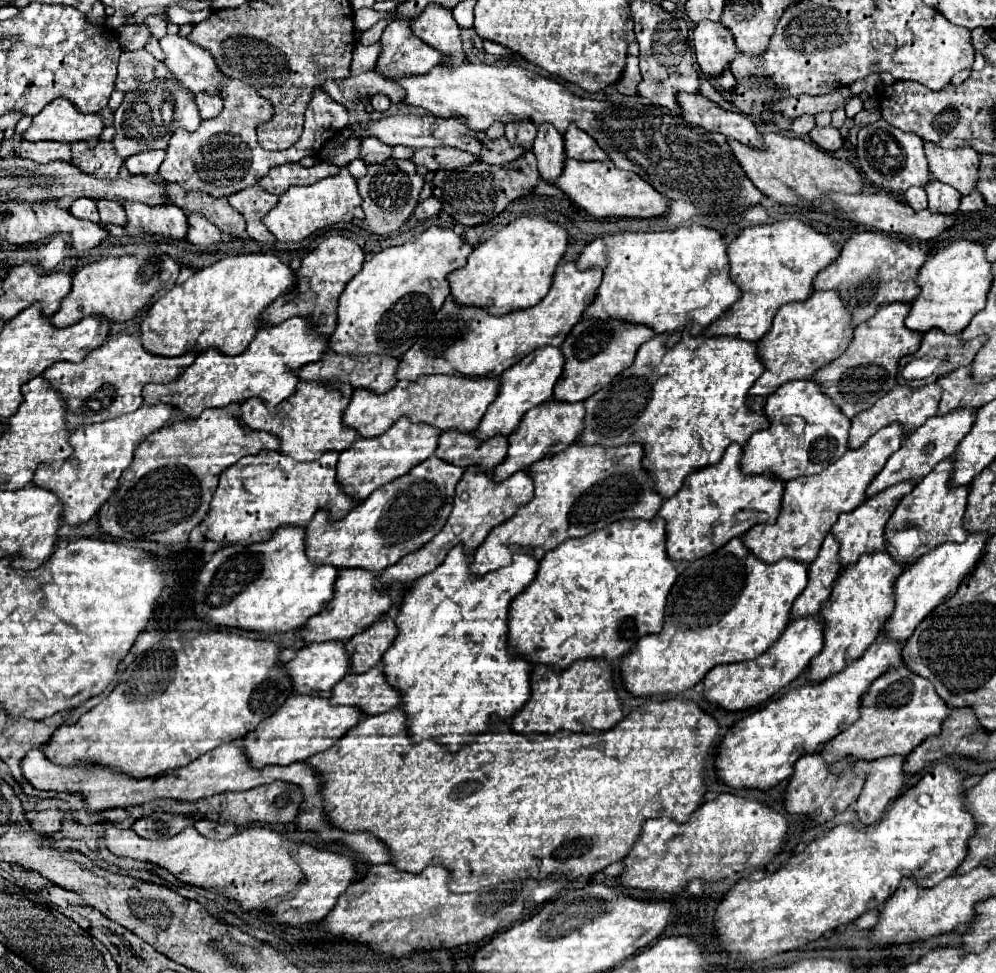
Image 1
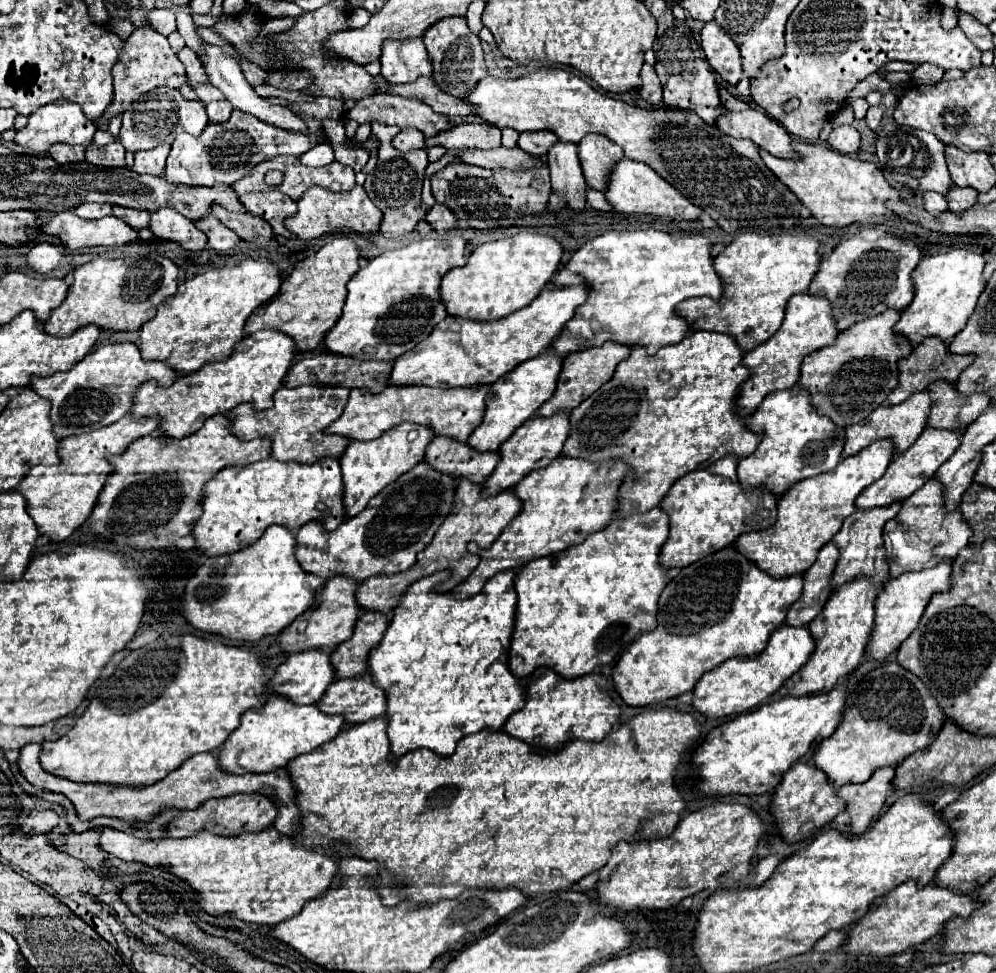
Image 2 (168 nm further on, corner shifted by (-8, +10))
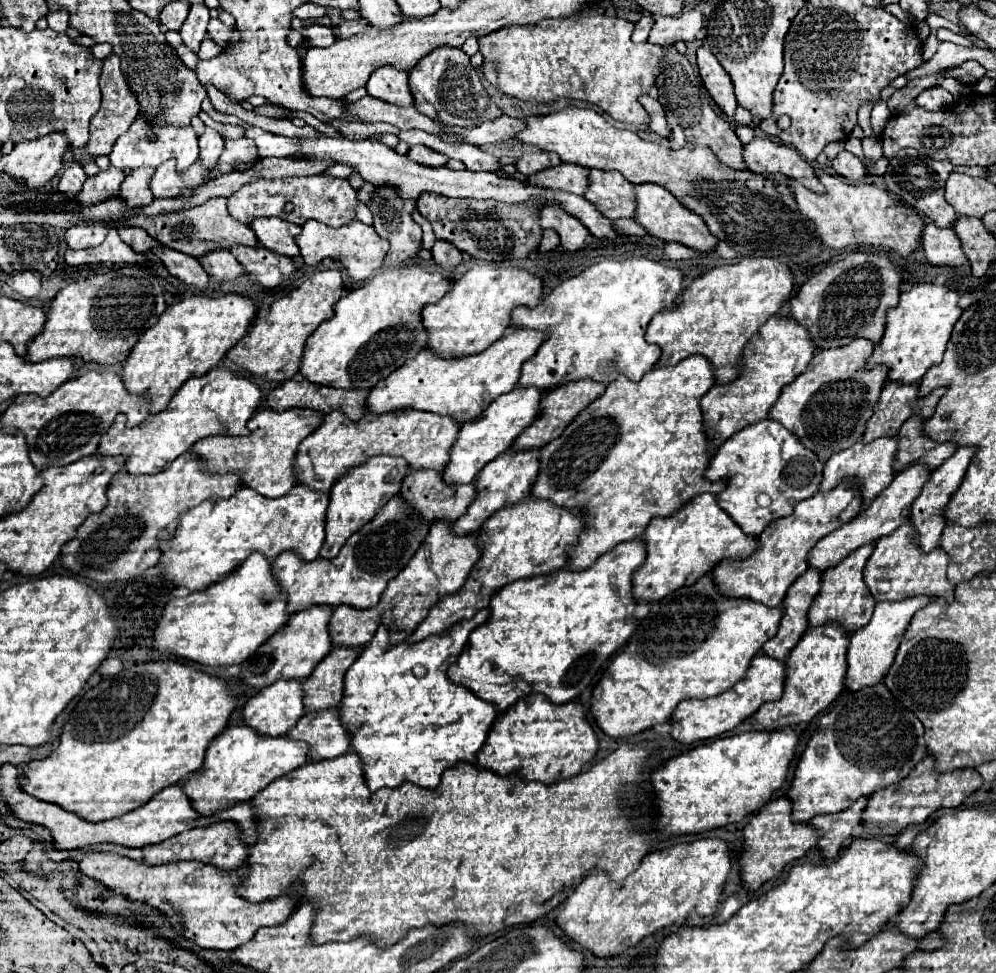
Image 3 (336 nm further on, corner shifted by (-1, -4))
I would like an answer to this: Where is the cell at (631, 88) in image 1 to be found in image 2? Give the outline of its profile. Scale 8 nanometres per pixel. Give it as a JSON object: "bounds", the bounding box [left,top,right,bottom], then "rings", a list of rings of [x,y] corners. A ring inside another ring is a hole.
{"bounds":[638,64,662,106],"rings":[[[644,64],[640,76],[642,76],[642,88],[638,94],[644,100],[648,100],[652,106],[660,106],[662,104],[662,84],[656,76],[656,70],[650,64]]]}

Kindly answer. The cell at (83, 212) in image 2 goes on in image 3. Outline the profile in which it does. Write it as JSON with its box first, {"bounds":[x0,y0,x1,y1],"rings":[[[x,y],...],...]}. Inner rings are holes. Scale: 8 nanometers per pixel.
{"bounds":[65,224,107,248],"rings":[[[77,224],[65,230],[65,242],[69,248],[89,248],[101,244],[107,232],[107,224]]]}

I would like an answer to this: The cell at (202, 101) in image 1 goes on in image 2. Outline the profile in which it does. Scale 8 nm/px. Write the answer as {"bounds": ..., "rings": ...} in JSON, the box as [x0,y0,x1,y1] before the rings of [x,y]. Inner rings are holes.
{"bounds":[206,100,232,124],"rings":[[[228,100],[208,102],[206,104],[206,112],[208,112],[208,122],[210,124],[222,124],[222,122],[228,122],[228,118],[232,114],[232,108],[230,108]]]}

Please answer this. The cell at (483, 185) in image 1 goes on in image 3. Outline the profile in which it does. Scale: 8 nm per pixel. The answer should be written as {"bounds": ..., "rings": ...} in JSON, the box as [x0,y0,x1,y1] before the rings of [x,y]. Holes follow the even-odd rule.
{"bounds":[417,192,543,262],"rings":[[[423,192],[417,200],[417,210],[425,216],[435,236],[451,242],[461,252],[473,258],[503,262],[511,258],[527,258],[531,250],[539,246],[543,228],[539,224],[541,198],[535,196],[521,204],[503,204],[495,200],[469,200],[469,198],[447,198],[433,192]]]}

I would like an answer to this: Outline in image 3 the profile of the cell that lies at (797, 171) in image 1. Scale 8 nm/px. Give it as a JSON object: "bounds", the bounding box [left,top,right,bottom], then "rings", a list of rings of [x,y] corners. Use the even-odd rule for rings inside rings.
{"bounds":[787,170,925,256],"rings":[[[817,170],[815,174],[825,186],[823,194],[811,192],[801,182],[791,178],[787,178],[787,184],[795,194],[801,214],[815,222],[815,232],[825,246],[839,250],[855,244],[875,244],[887,246],[889,250],[895,250],[901,256],[911,254],[919,246],[919,236],[923,232],[925,222],[917,210],[895,202],[885,190],[873,184],[851,184],[837,174],[827,174],[823,170]]]}

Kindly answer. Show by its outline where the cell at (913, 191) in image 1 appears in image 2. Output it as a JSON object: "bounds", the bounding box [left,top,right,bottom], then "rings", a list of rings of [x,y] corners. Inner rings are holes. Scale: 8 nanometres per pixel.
{"bounds":[924,192,948,216],"rings":[[[926,192],[924,194],[924,208],[932,214],[932,216],[940,216],[942,212],[946,212],[948,210],[948,202],[946,202],[946,198],[942,196],[942,194],[938,194],[938,192]]]}

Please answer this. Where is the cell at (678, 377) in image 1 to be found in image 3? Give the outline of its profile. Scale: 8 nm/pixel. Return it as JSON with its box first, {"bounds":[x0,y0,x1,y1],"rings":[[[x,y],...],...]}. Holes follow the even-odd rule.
{"bounds":[531,354,727,570],"rings":[[[693,354],[675,366],[663,366],[649,370],[639,382],[617,376],[605,394],[591,402],[559,438],[541,448],[541,470],[531,494],[535,498],[547,498],[557,506],[579,506],[589,512],[589,528],[579,538],[579,544],[569,550],[569,566],[583,570],[595,564],[595,560],[613,550],[619,542],[641,536],[655,516],[669,516],[697,494],[719,494],[727,480],[711,482],[705,478],[705,470],[711,462],[709,438],[703,428],[701,398],[715,384],[715,368],[701,354]]]}

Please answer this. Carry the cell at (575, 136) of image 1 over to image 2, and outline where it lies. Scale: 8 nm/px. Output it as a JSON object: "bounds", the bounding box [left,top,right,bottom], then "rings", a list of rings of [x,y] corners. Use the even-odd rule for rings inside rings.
{"bounds":[578,134,624,192],"rings":[[[590,134],[578,144],[578,156],[586,176],[586,184],[594,190],[604,192],[608,176],[612,168],[624,158],[624,152],[622,148],[618,148],[618,144],[606,140],[604,136]]]}

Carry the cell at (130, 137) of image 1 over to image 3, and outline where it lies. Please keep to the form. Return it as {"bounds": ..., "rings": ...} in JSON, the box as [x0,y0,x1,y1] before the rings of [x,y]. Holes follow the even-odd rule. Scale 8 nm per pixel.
{"bounds":[109,116,199,170],"rings":[[[139,116],[131,128],[127,130],[127,134],[123,134],[111,154],[109,160],[115,168],[119,170],[131,170],[131,168],[139,168],[139,166],[159,166],[161,162],[175,158],[177,160],[177,168],[185,170],[189,168],[197,158],[199,158],[199,146],[197,146],[197,134],[195,130],[189,126],[167,126],[167,122],[147,122],[147,118]]]}

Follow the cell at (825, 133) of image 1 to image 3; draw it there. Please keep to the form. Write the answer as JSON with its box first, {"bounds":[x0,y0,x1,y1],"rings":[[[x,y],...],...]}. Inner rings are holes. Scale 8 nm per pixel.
{"bounds":[829,150,867,182],"rings":[[[847,150],[839,152],[829,164],[831,164],[831,168],[833,168],[839,176],[843,176],[843,178],[847,178],[847,180],[851,180],[851,182],[857,182],[861,176],[867,174],[863,162],[861,162],[857,156],[853,156],[851,152],[847,152]]]}

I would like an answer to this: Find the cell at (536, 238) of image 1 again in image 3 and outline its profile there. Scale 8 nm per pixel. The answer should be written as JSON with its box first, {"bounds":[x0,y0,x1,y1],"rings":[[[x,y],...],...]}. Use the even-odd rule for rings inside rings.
{"bounds":[423,266,541,356],"rings":[[[473,266],[435,304],[423,308],[423,326],[429,330],[429,344],[441,356],[477,354],[489,348],[511,328],[511,312],[517,306],[537,306],[541,302],[541,278],[515,266]]]}

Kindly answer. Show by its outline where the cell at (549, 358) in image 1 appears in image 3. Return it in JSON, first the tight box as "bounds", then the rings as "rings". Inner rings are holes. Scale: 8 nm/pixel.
{"bounds":[443,386,543,484],"rings":[[[517,386],[511,392],[501,394],[499,398],[495,398],[479,418],[475,418],[471,422],[465,422],[459,430],[459,436],[457,436],[455,444],[453,444],[451,460],[449,460],[447,468],[443,470],[443,478],[447,482],[457,482],[457,484],[473,482],[475,476],[483,470],[483,466],[487,462],[497,458],[501,452],[509,450],[511,444],[515,442],[515,438],[527,426],[531,426],[531,422],[539,414],[541,398],[543,398],[543,392],[539,388],[535,388],[535,386]]]}

